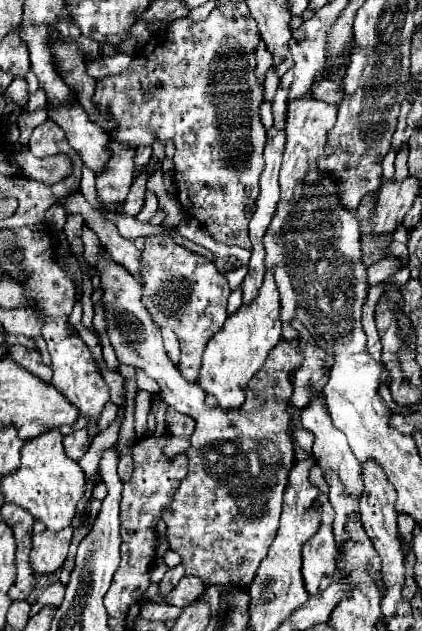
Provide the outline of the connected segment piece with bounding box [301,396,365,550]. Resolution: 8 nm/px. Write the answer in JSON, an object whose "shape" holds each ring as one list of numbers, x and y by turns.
{"shape":[[313,396,311,404,301,412,301,426,307,428,315,436,313,454,317,456,317,464,323,468,325,480,329,484,329,502,335,508,335,524,333,524,335,542,337,542,337,548,343,550,343,542,349,540,345,526,349,520,355,518,355,514,359,514,359,498,363,496,363,490,365,490,363,478,361,478,361,464,357,462,355,454,351,454,351,448,347,444,345,434,335,430,335,426,331,424,327,408,319,400,319,396]]}

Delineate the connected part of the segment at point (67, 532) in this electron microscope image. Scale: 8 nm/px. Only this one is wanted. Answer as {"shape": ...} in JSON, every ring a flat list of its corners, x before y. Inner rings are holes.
{"shape":[[67,526,59,532,41,532,33,536,31,566,37,574,53,574,59,570,67,558,69,544,73,538,73,528]]}

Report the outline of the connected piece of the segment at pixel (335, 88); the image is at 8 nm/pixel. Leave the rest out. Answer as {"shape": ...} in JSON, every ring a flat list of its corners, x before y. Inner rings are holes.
{"shape":[[321,80,321,82,315,82,313,84,313,90,315,90,315,98,323,100,323,102,329,102,329,104,339,104,341,98,343,98,343,88,331,80]]}

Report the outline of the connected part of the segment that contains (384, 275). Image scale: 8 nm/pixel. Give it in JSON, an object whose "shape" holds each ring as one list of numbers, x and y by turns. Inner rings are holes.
{"shape":[[393,256,383,258,383,262,379,262,379,264,367,268,367,286,385,282,385,280,391,278,397,270,399,270,399,262,397,262,397,258,393,258]]}

